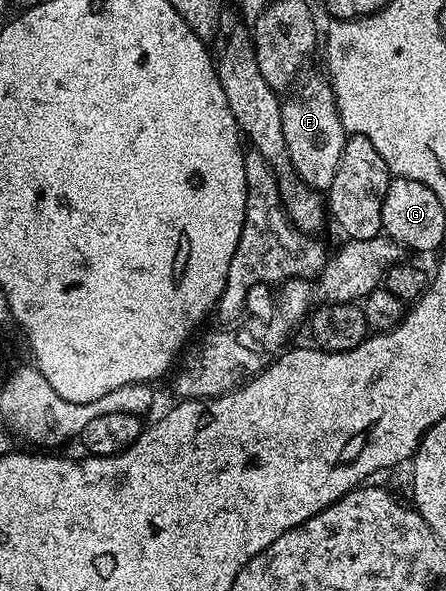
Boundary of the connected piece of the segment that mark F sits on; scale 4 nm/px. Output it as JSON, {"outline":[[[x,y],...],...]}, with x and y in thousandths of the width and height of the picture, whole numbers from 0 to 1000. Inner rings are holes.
{"outline":[[[726,130],[686,134],[643,162],[648,168],[639,166],[628,176],[632,184],[632,232],[641,232],[646,264],[666,296],[704,321],[726,327],[733,325],[740,313],[749,313],[749,293],[758,293],[758,272],[767,272],[767,252],[771,250],[776,223],[767,205],[758,198],[758,178],[744,156],[744,142]]]}

